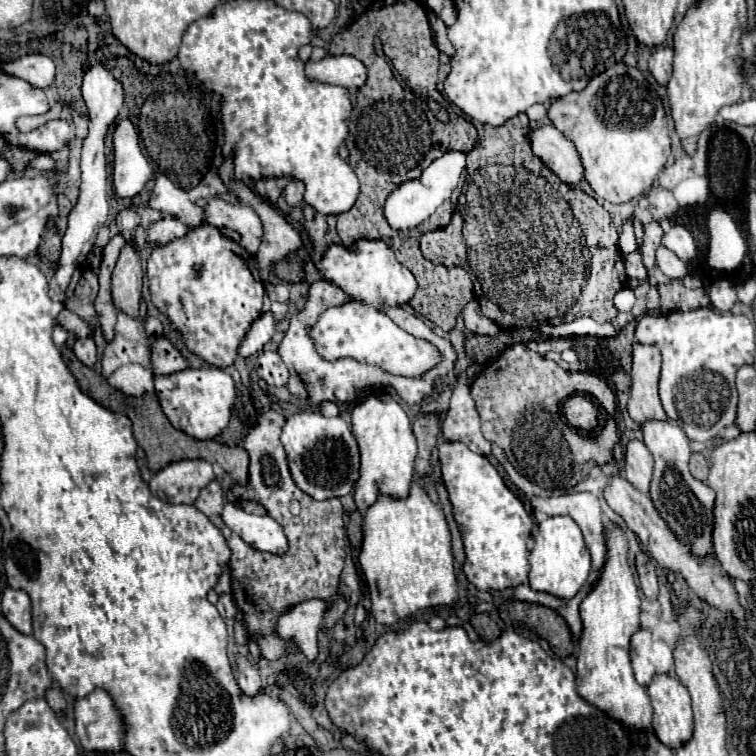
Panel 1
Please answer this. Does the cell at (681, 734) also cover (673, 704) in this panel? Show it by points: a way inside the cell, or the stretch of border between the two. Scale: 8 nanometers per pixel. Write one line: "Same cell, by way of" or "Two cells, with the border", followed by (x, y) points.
Same cell, by way of (683, 733)

